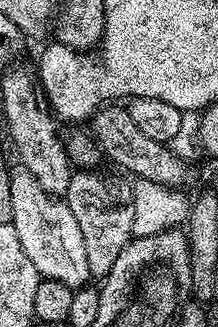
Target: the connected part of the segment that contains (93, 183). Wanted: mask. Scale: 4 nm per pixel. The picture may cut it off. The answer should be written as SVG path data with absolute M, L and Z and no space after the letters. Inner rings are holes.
M100 171L73 172L66 200L70 211L74 211L74 219L78 219L82 243L86 243L86 263L90 263L92 277L103 279L133 238L134 207L132 190L127 184L111 181L96 172Z

